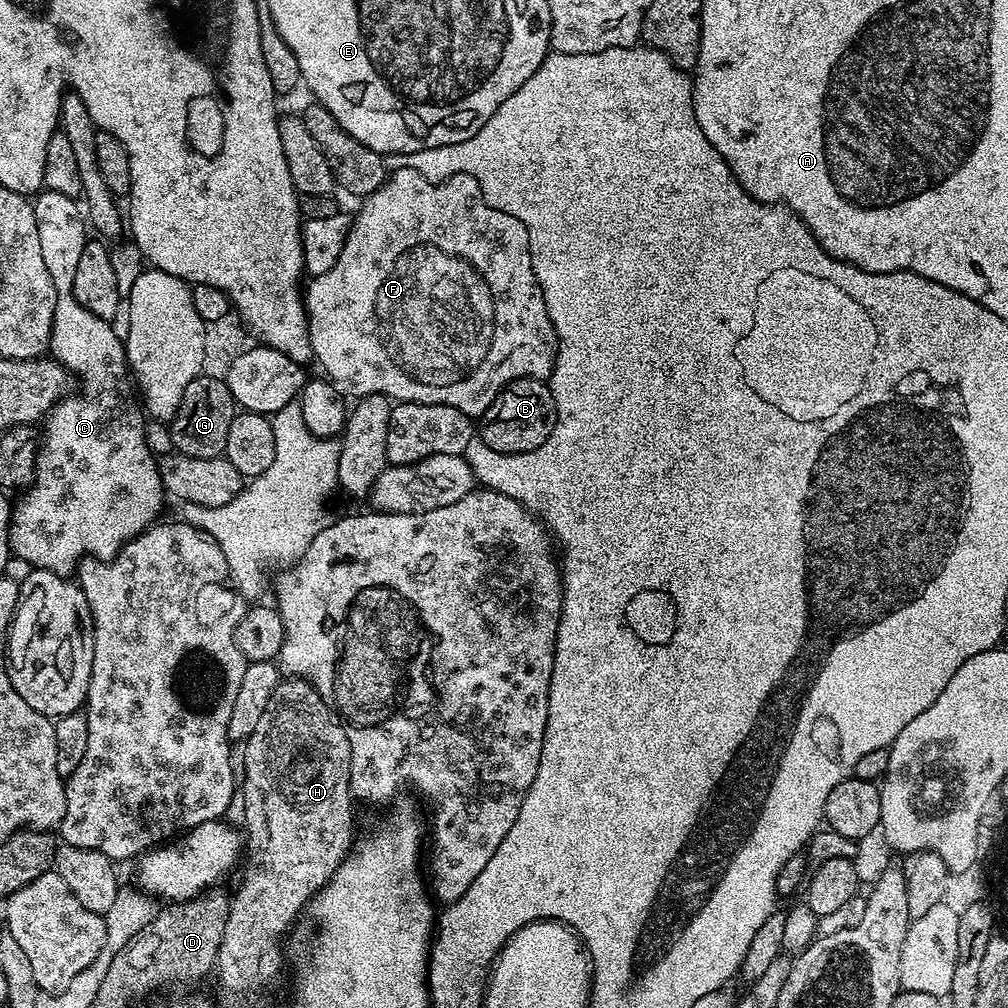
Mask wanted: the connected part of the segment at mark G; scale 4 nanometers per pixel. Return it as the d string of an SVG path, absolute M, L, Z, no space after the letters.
M201 374L186 386L186 394L182 394L182 406L178 406L178 414L170 421L172 428L172 444L177 453L190 458L214 458L215 456L224 456L226 450L226 438L230 434L230 422L234 422L238 411L236 400L230 394L228 383L219 375L208 376Z

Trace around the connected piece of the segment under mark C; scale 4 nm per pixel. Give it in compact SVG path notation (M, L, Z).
M47 190L35 197L32 209L38 222L42 258L46 261L46 270L50 270L56 291L50 356L84 383L84 393L81 396L65 395L43 421L42 443L36 454L36 475L32 477L32 483L19 493L20 501L15 501L8 543L11 555L32 564L28 566L33 569L44 568L59 576L71 577L81 560L111 560L125 544L157 523L159 516L156 515L166 501L166 493L160 477L160 464L152 457L148 436L144 433L145 417L141 405L130 387L125 341L121 333L119 336L111 328L113 325L109 321L90 314L90 310L78 303L72 293L78 257L90 239L85 213L73 197Z

